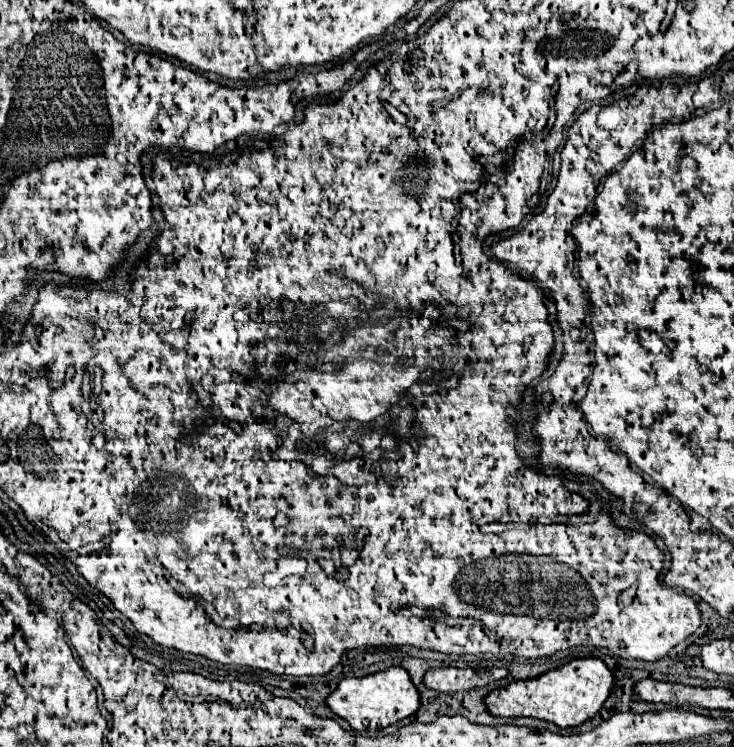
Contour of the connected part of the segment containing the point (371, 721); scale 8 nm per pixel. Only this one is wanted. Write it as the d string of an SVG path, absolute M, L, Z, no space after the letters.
M389 667L381 673L373 673L361 679L343 679L329 695L327 705L335 715L343 717L355 731L365 731L369 725L387 727L411 717L419 709L421 697L403 667Z

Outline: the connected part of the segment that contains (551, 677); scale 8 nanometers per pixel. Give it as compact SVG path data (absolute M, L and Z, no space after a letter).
M597 657L573 659L571 663L551 669L541 677L515 681L503 689L495 689L487 695L485 703L493 715L499 717L535 717L551 721L559 727L577 727L595 717L615 687L615 677L605 661Z

